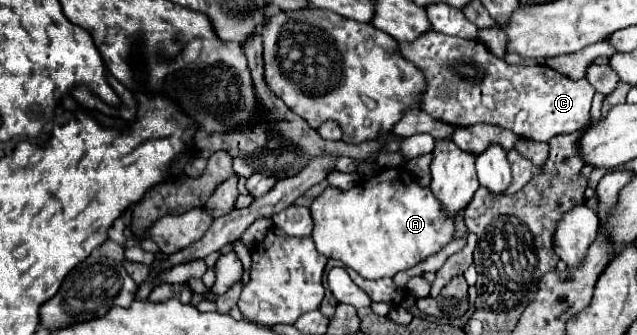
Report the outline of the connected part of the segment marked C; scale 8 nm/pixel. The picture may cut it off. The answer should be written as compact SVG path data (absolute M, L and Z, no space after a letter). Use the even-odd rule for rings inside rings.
M427 31L425 35L421 35L411 43L399 43L399 53L405 55L405 59L413 61L427 77L427 91L421 99L421 109L431 117L451 123L455 127L491 123L517 133L521 139L547 143L555 135L573 133L581 129L591 119L589 109L591 109L591 99L595 95L595 89L589 85L587 79L573 81L545 65L537 65L537 67L509 65L503 59L495 57L489 49L485 51L485 45L477 39L467 41L459 37L449 37L437 31Z

